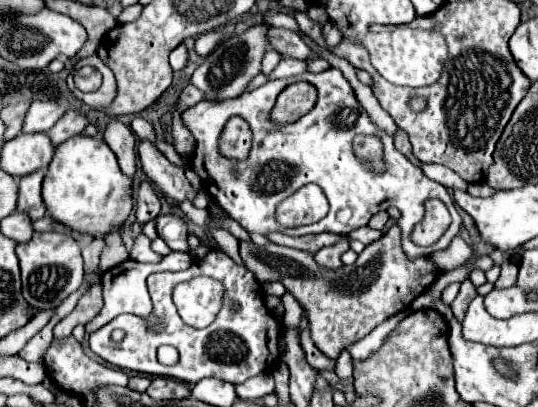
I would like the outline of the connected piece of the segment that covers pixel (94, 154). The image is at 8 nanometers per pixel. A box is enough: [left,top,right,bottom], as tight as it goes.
[43,135,133,237]

